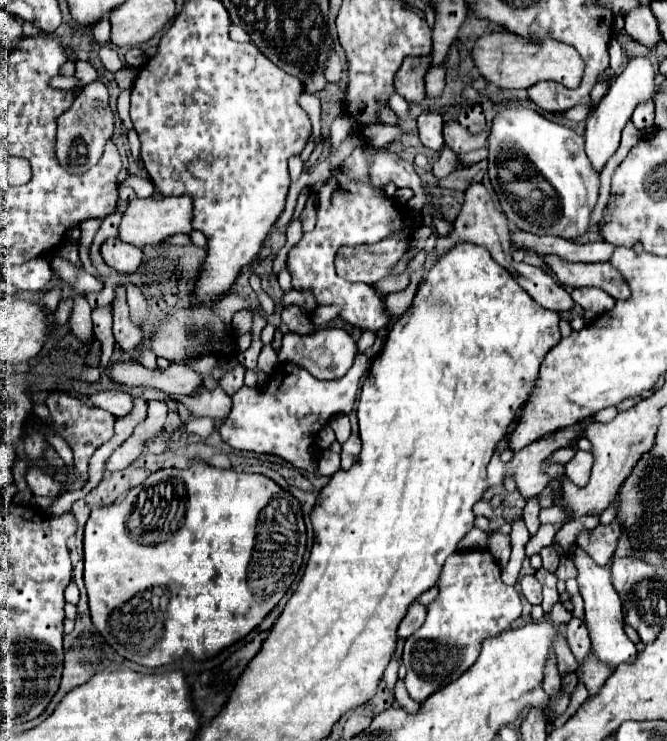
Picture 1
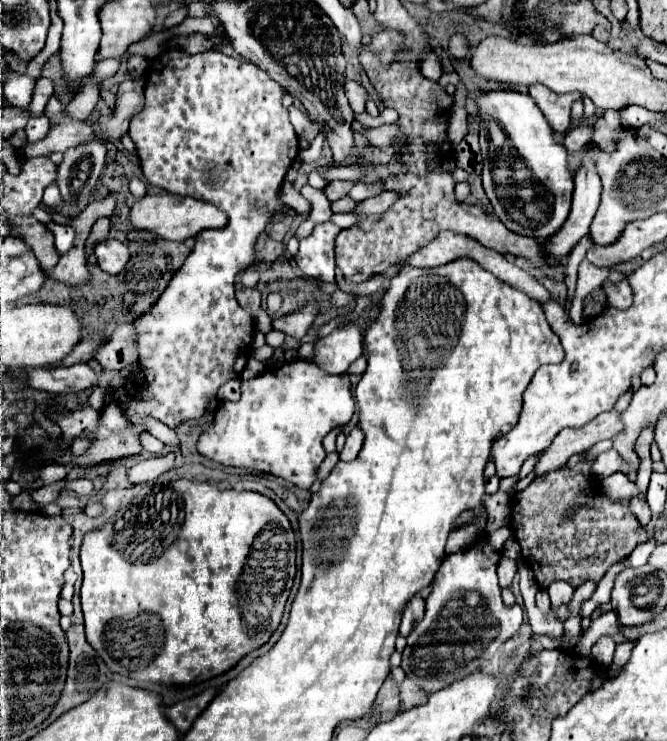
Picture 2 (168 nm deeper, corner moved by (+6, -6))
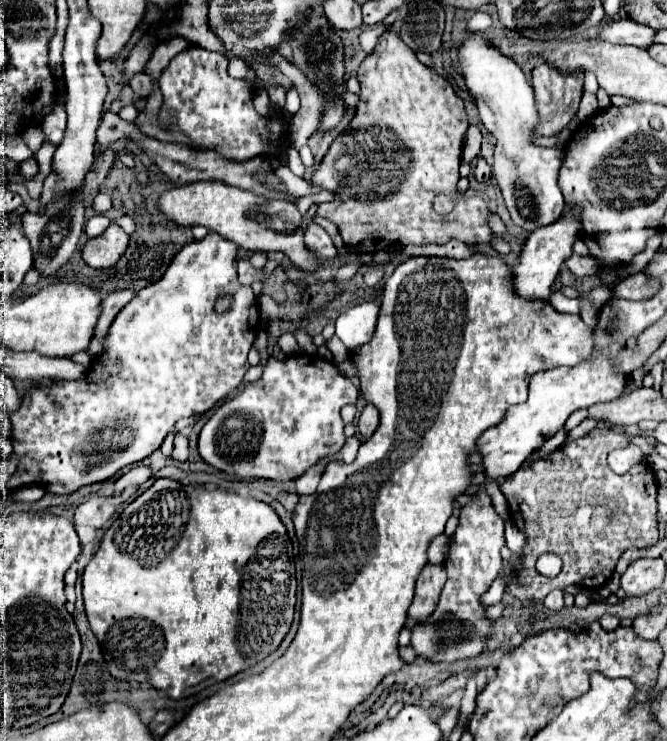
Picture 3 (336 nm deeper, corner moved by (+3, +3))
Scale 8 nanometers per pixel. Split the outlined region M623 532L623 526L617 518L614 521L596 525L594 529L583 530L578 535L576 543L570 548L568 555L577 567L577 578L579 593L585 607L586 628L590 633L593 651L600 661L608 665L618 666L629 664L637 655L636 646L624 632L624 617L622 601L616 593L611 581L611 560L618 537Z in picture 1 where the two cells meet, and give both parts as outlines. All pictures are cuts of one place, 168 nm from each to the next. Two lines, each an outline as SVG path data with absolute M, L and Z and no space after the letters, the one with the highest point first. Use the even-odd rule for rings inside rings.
M615 518L614 521L607 524L600 522L590 531L581 531L575 544L583 553L592 558L596 565L609 566L614 558L618 537L622 532L623 526Z
M574 544L569 552L569 557L574 561L577 567L577 578L575 579L579 585L579 593L585 607L586 628L590 633L593 651L600 661L608 665L618 666L621 664L629 664L634 661L637 655L636 646L624 632L624 617L622 601L616 593L611 581L611 566L596 565L586 553Z

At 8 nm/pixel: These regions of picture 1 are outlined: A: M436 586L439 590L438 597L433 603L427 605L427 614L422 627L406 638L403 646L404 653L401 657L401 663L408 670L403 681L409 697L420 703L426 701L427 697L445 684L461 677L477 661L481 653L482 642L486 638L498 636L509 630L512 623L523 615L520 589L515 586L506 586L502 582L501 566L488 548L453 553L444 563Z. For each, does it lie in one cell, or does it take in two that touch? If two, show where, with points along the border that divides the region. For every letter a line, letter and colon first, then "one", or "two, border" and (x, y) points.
A: one

